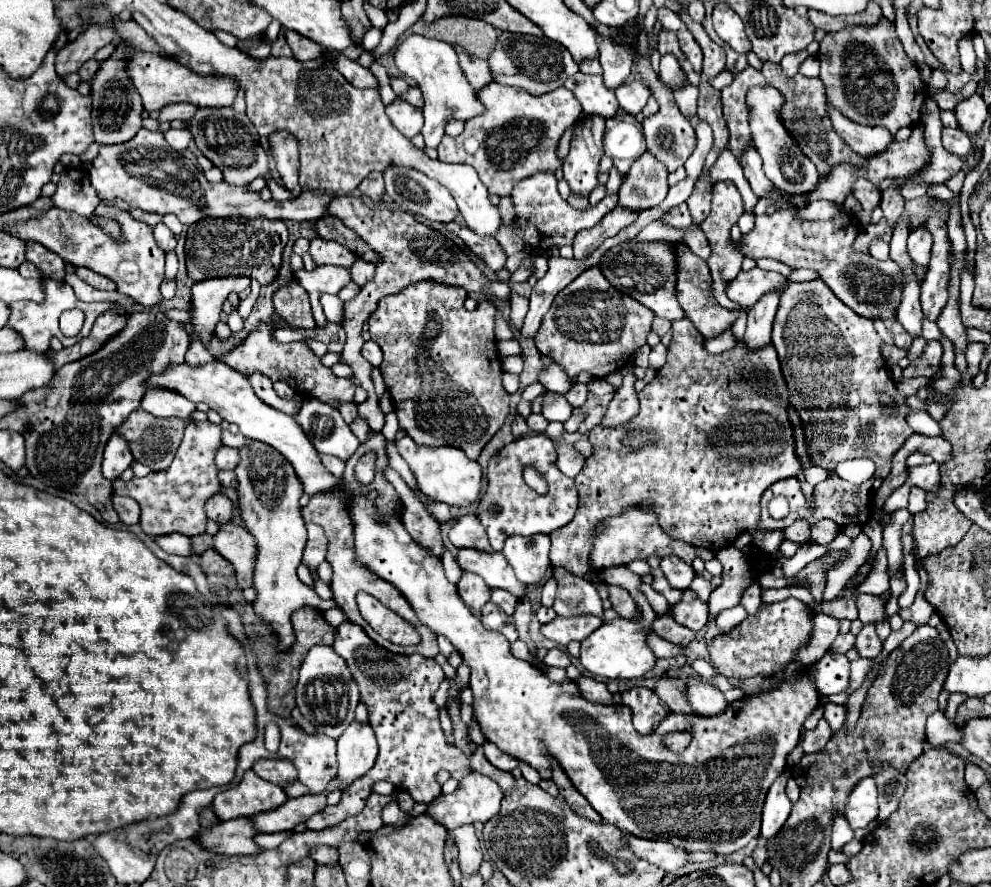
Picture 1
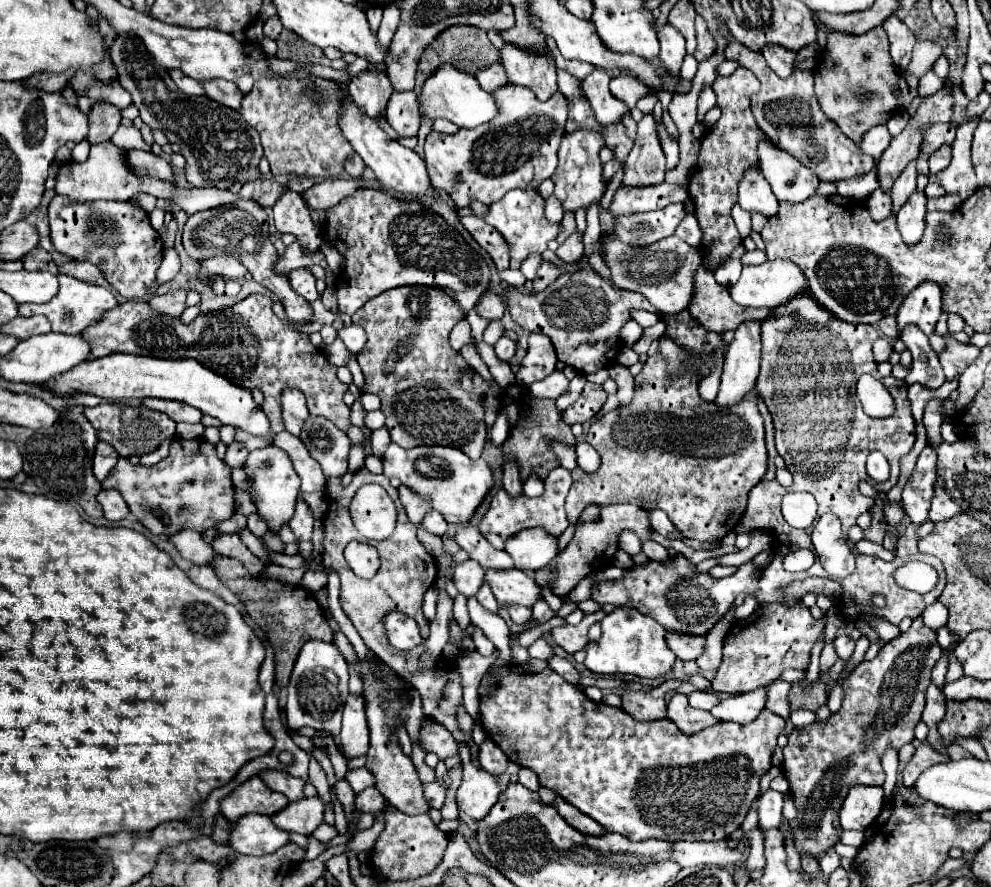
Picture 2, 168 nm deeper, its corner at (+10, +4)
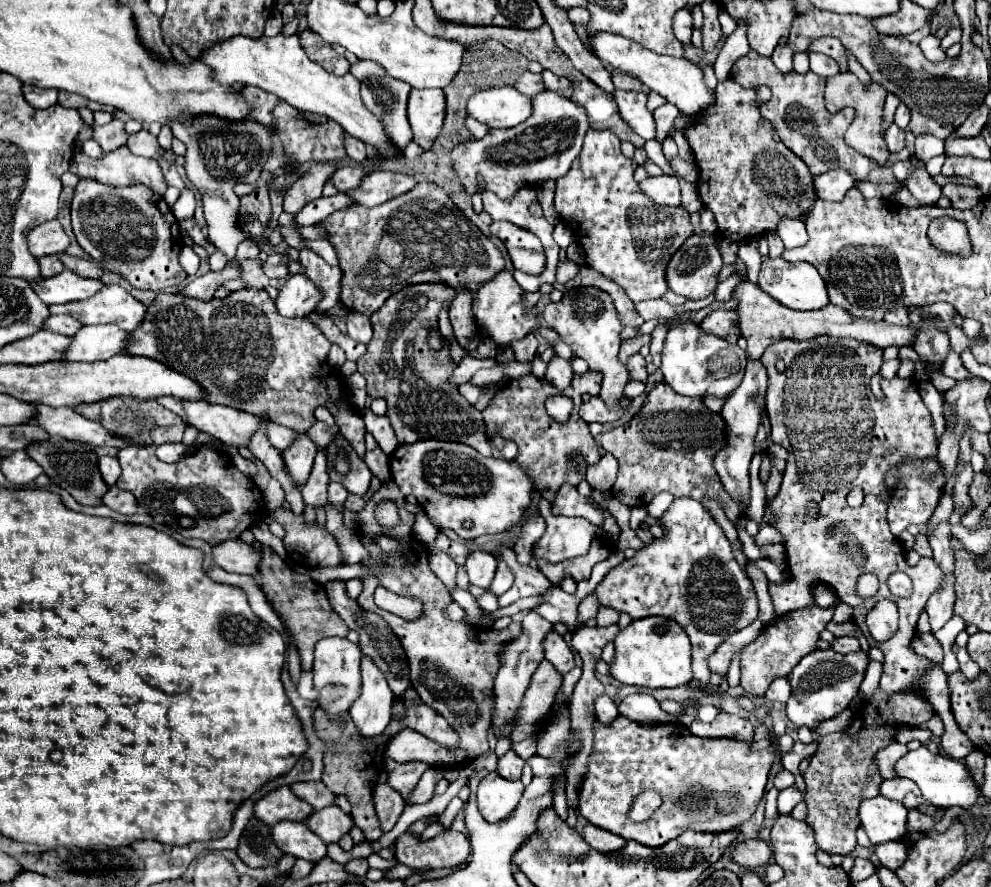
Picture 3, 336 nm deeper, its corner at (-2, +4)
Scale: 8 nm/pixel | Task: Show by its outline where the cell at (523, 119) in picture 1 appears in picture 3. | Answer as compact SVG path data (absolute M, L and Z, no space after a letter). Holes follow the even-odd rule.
M542 91L532 97L532 115L524 123L516 125L514 129L490 129L488 135L482 139L466 139L466 141L454 145L450 151L452 169L458 175L458 179L464 185L468 195L478 193L476 181L478 181L478 177L482 177L488 191L496 193L500 199L510 199L522 187L542 185L550 179L564 177L568 173L572 161L576 159L576 155L582 149L582 139L584 139L586 131L588 131L588 117L586 117L584 109L580 109L580 105L576 105L574 101L570 101L568 97L562 97L558 93Z

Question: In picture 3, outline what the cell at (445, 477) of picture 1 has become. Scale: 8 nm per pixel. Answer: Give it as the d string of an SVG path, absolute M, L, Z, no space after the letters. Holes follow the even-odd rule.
M422 439L412 445L400 445L390 455L390 471L400 491L404 495L414 495L436 527L454 529L464 539L502 533L508 527L518 525L524 517L524 511L530 507L530 493L534 491L532 481L514 461L506 461L502 457L482 457L480 453L476 453L476 449L464 443L438 439Z

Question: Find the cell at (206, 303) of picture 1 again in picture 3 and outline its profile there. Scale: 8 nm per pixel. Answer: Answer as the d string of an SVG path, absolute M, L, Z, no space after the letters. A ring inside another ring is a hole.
M246 239L246 241L242 241L242 243L238 245L236 259L238 259L238 261L242 261L242 259L256 259L258 253L260 253L260 249L258 249L256 245L252 245L252 241Z

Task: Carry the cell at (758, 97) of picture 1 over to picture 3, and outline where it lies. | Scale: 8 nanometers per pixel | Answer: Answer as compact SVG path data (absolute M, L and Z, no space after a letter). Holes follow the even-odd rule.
M832 169L826 173L814 175L812 179L814 179L812 183L814 183L816 197L824 201L842 201L844 193L854 185L854 179L842 169Z

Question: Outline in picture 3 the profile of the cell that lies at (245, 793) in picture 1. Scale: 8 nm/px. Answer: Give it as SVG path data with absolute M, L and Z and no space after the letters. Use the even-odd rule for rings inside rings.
M282 785L260 797L252 811L256 819L264 821L266 825L274 825L278 821L304 821L314 809L306 801L298 799L290 787Z

